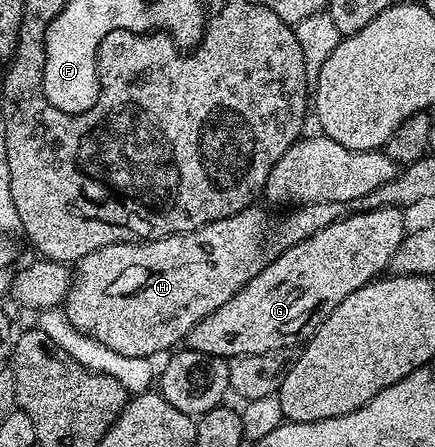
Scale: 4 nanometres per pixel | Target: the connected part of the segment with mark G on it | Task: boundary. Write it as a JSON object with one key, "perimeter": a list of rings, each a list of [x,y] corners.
{"perimeter":[[[376,208],[370,212],[354,211],[352,214],[342,216],[341,219],[335,221],[331,226],[327,226],[327,230],[319,230],[319,234],[311,234],[311,238],[299,242],[299,246],[291,246],[286,252],[279,254],[279,258],[275,258],[275,262],[271,262],[262,272],[255,274],[255,278],[251,278],[251,282],[247,282],[247,286],[243,286],[230,300],[223,302],[223,306],[219,306],[219,310],[207,314],[201,319],[188,334],[188,347],[195,352],[232,358],[234,356],[242,356],[243,354],[274,352],[280,348],[296,349],[298,346],[304,345],[306,340],[310,340],[315,335],[317,327],[329,317],[331,310],[335,310],[335,306],[339,306],[339,302],[343,302],[343,298],[347,298],[347,294],[359,290],[364,284],[368,284],[370,280],[378,279],[386,271],[391,258],[395,254],[395,250],[399,250],[399,246],[406,238],[405,216],[406,213],[399,208]]]}

